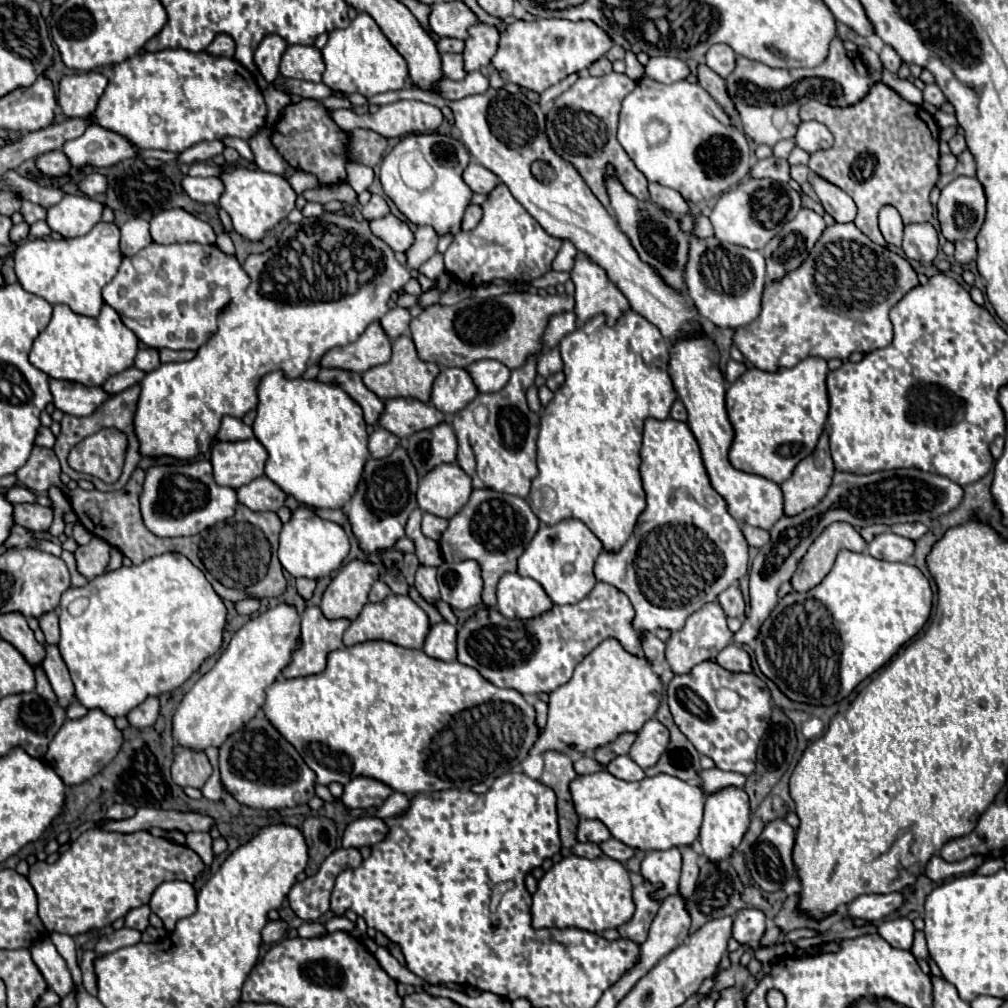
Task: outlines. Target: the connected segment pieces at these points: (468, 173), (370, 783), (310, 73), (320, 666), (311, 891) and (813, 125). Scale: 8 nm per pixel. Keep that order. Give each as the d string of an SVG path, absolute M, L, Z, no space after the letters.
M471 160L469 166L465 168L463 180L465 180L465 184L467 184L473 192L477 192L477 194L487 194L487 192L491 192L491 190L499 184L499 178L497 178L493 172L489 172L487 168L483 168L483 166L481 166L479 162L475 162L475 160Z
M357 776L345 786L345 792L343 792L341 800L347 808L367 810L367 808L381 806L391 794L393 794L393 790L387 788L387 784L383 784L379 780L373 780L373 778Z
M287 46L279 74L285 78L297 78L307 82L321 82L325 64L321 58L321 52L315 46Z
M317 606L303 612L301 642L303 646L293 652L291 664L283 670L281 678L303 678L321 674L327 668L327 654L343 648L343 632L349 620L327 620Z
M339 848L321 864L315 876L297 882L287 896L295 916L299 916L305 922L319 920L329 910L329 898L335 886L335 878L349 868L349 852L345 848Z
M815 120L801 122L793 140L799 148L803 148L809 154L813 154L817 150L829 150L833 146L831 132L821 122L815 122Z

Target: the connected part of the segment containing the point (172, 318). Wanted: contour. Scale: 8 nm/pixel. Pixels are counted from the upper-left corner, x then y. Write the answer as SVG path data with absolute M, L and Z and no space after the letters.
M153 242L149 248L137 254L151 264L151 270L137 272L131 258L125 258L119 266L115 278L103 288L103 300L115 308L127 328L131 328L137 338L149 348L169 348L169 350L199 350L215 332L217 332L217 316L219 312L237 296L245 292L251 278L243 270L243 264L231 256L221 252L215 244L197 244L197 242L175 242L175 244L157 244Z

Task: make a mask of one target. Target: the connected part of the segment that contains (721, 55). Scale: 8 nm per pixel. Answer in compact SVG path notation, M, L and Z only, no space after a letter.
M715 44L715 46L711 46L709 52L707 52L707 56L705 56L705 64L715 74L719 74L725 80L735 70L735 62L737 62L737 56L735 56L735 52L727 44Z

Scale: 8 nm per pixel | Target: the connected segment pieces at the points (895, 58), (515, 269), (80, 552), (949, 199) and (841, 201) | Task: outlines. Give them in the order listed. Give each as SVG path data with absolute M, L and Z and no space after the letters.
M885 46L885 48L879 52L879 58L881 58L883 66L885 66L887 70L891 70L891 72L897 72L899 66L901 66L901 58L899 58L899 54L897 54L891 46Z
M499 184L489 198L481 204L483 218L477 228L459 232L453 236L451 246L443 254L445 270L465 286L489 284L495 278L523 280L525 272L531 272L531 280L551 270L551 262L561 248L561 240L549 236L539 222L513 198L505 184Z
M93 536L87 546L79 546L75 550L77 570L87 580L93 580L95 576L101 576L105 572L105 566L109 564L109 550L111 550L111 546L103 538Z
M959 176L939 196L937 216L941 232L949 242L975 240L985 222L985 192L977 178Z
M811 174L811 186L815 188L825 212L831 214L835 218L835 222L849 224L855 220L857 206L841 188L837 188L835 184L831 184L815 174Z

